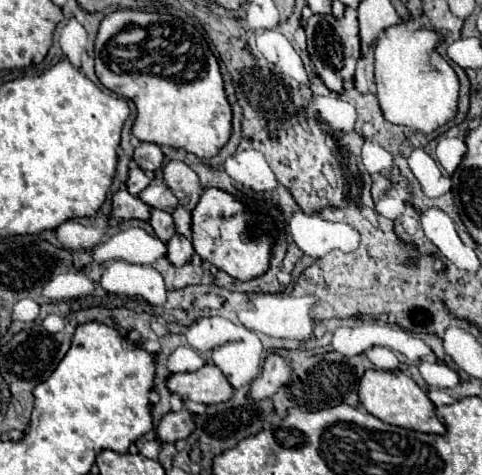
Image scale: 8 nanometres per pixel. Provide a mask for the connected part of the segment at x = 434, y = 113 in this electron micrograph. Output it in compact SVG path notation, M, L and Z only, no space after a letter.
M404 22L386 28L374 48L378 102L384 118L398 126L408 126L418 134L434 132L448 124L458 110L460 80L454 68L442 58L436 48L442 36L436 30L408 30Z

